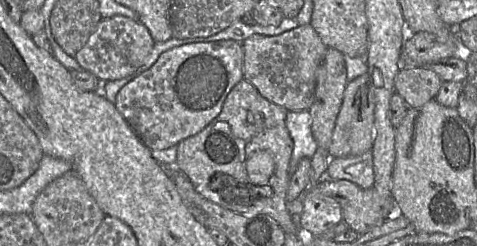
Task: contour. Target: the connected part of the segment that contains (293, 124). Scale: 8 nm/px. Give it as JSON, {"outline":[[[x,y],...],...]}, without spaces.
{"outline":[[[309,110],[288,111],[286,127],[293,140],[293,152],[289,171],[292,176],[302,158],[312,158],[318,149],[318,144],[311,130],[311,115]]]}

